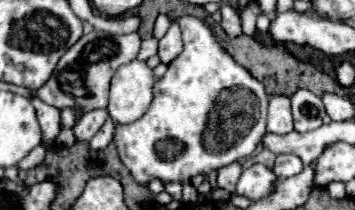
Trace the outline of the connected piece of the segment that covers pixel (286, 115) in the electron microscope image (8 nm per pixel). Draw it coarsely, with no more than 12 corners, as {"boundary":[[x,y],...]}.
{"boundary":[[272,96],[268,132],[292,132],[288,96]]}

